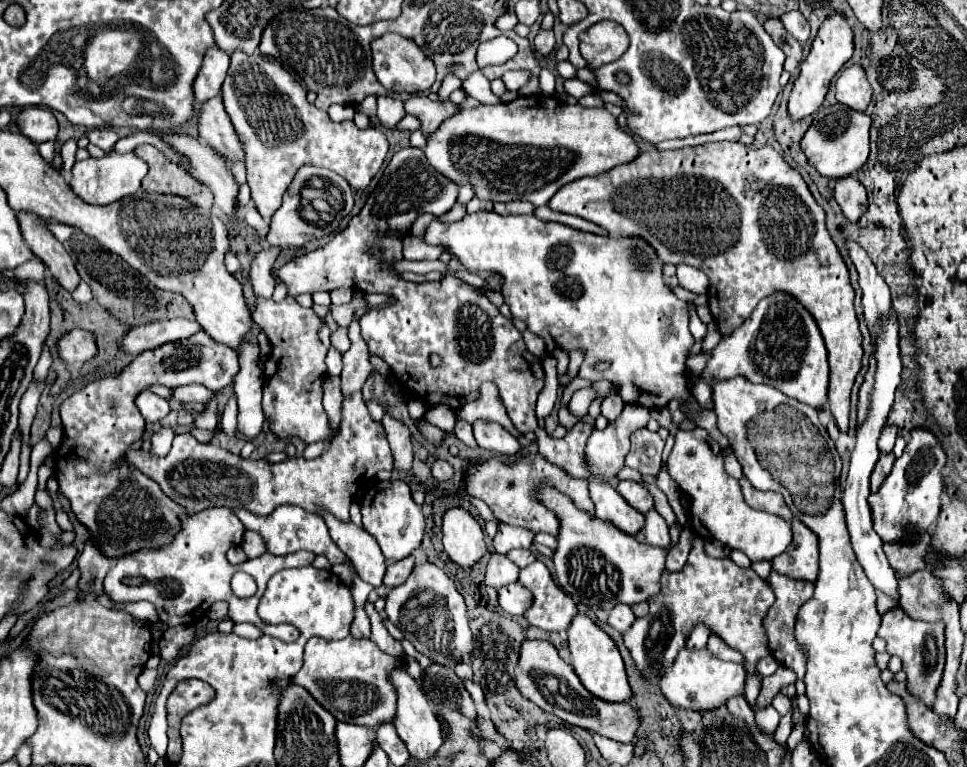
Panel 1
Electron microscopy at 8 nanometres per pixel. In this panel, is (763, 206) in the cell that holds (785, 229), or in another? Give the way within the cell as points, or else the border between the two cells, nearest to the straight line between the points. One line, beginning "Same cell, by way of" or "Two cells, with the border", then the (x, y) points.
Same cell, by way of (768, 222)

